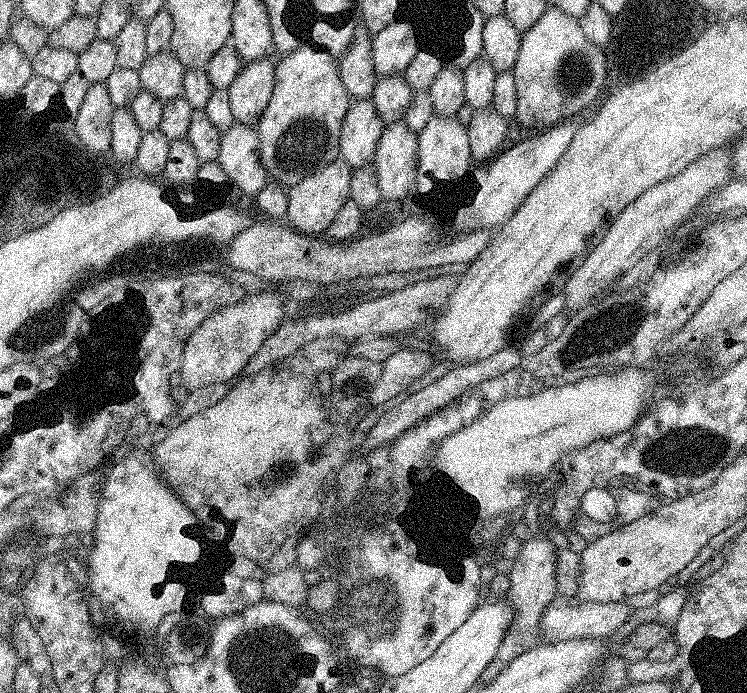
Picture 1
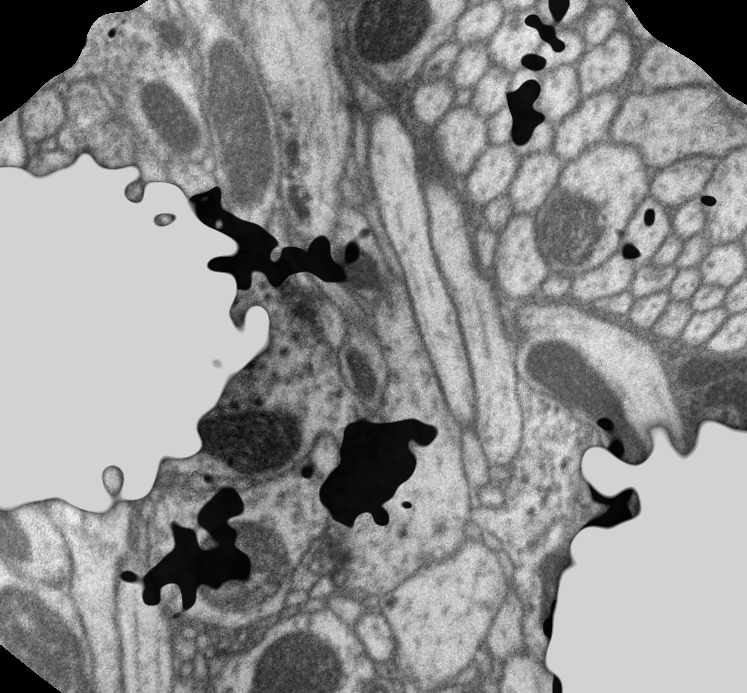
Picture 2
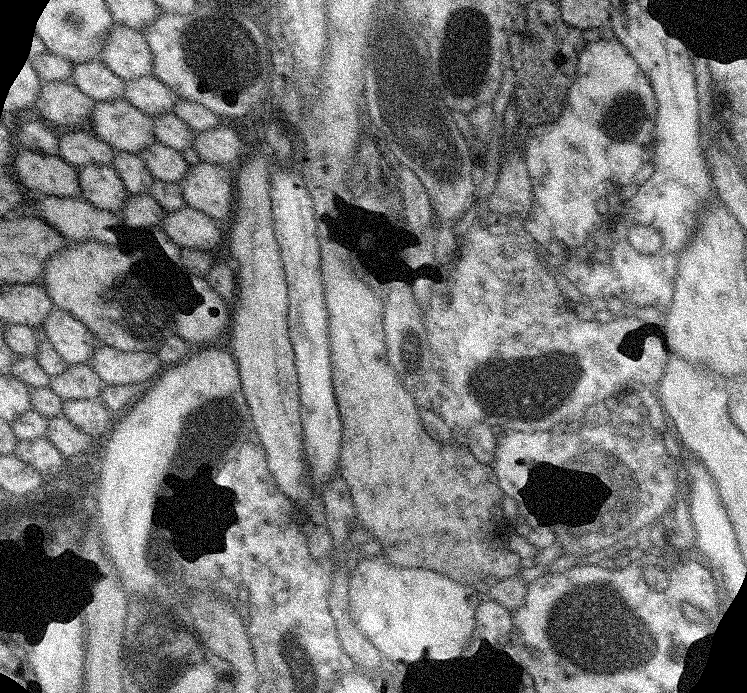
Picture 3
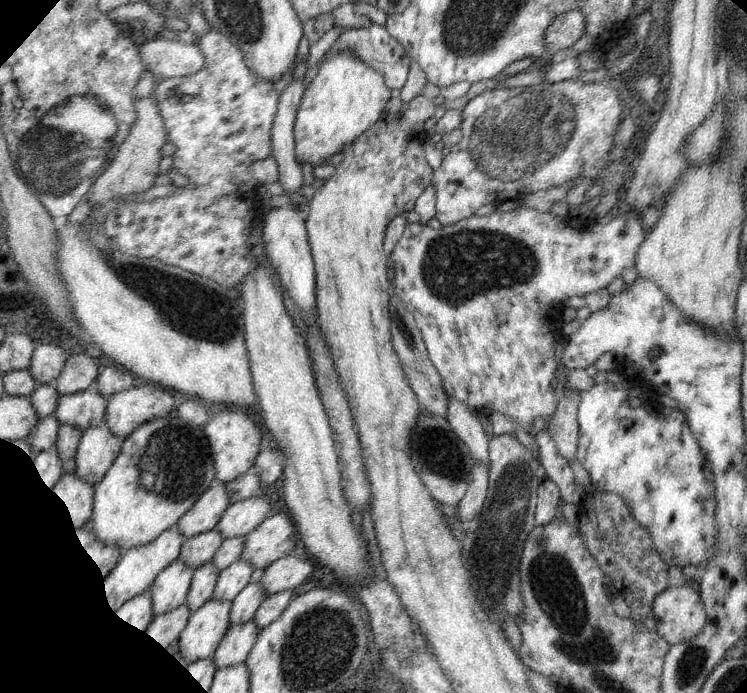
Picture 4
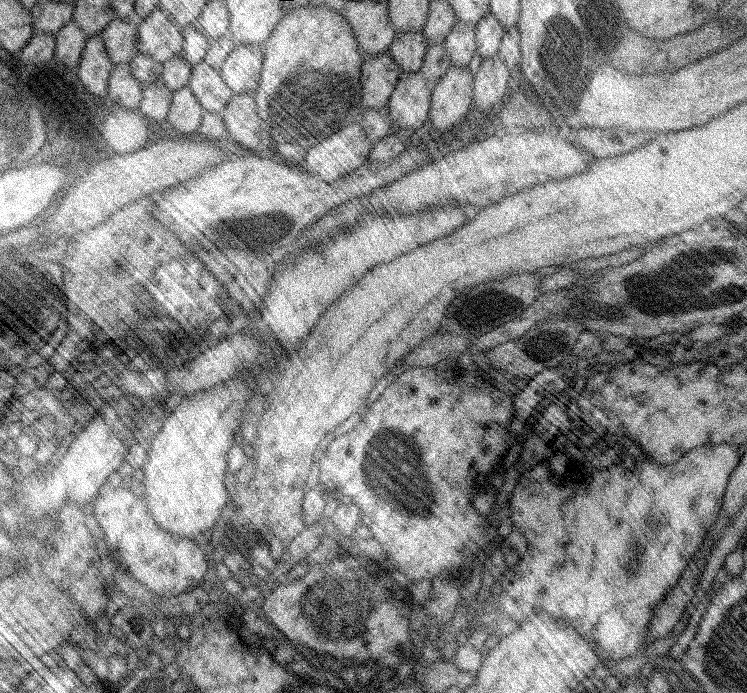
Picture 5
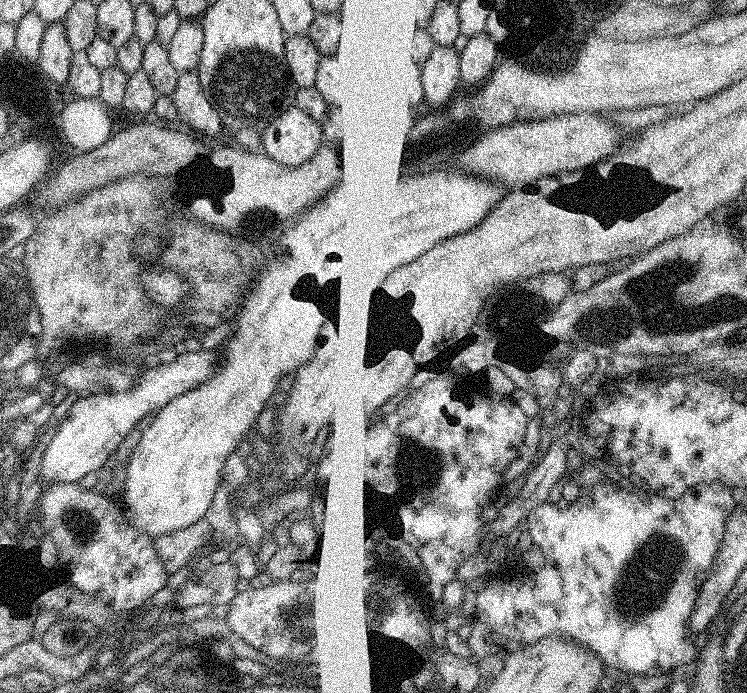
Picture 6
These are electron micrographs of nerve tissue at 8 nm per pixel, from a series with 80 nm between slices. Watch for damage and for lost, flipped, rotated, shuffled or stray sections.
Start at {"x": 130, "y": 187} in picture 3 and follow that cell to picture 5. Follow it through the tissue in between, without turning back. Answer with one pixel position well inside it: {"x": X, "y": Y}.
{"x": 440, "y": 18}

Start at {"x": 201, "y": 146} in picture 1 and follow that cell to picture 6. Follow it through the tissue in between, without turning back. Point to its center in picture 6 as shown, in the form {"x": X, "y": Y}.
{"x": 156, "y": 63}

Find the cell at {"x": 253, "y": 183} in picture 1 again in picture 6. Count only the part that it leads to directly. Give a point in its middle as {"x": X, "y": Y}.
{"x": 191, "y": 105}

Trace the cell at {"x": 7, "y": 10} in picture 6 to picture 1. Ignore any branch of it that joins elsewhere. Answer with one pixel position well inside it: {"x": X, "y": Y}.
{"x": 58, "y": 65}

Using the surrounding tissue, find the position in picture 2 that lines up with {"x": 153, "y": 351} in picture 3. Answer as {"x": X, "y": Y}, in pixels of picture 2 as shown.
{"x": 577, "y": 275}

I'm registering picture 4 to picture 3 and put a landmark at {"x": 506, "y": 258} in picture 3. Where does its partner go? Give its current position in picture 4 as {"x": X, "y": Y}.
{"x": 530, "y": 390}

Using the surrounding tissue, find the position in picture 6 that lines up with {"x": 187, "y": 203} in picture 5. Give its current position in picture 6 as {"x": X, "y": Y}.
{"x": 155, "y": 199}

